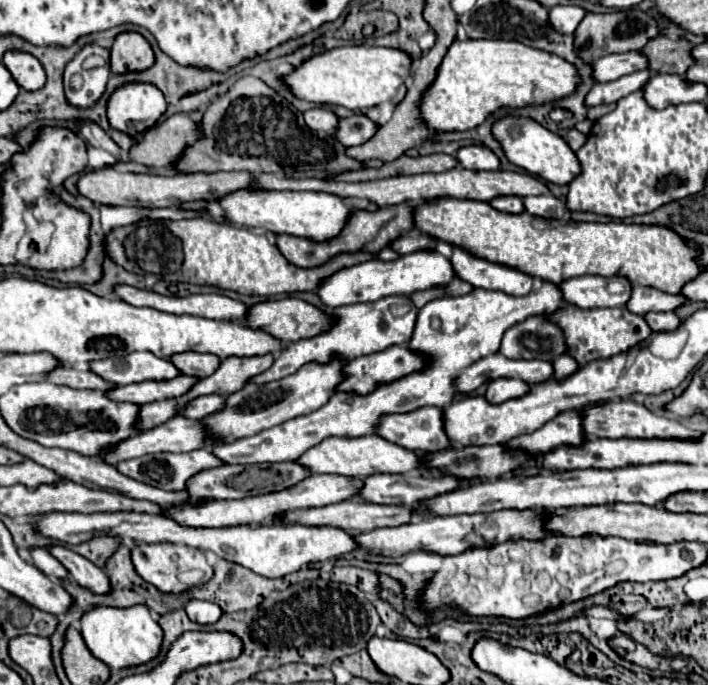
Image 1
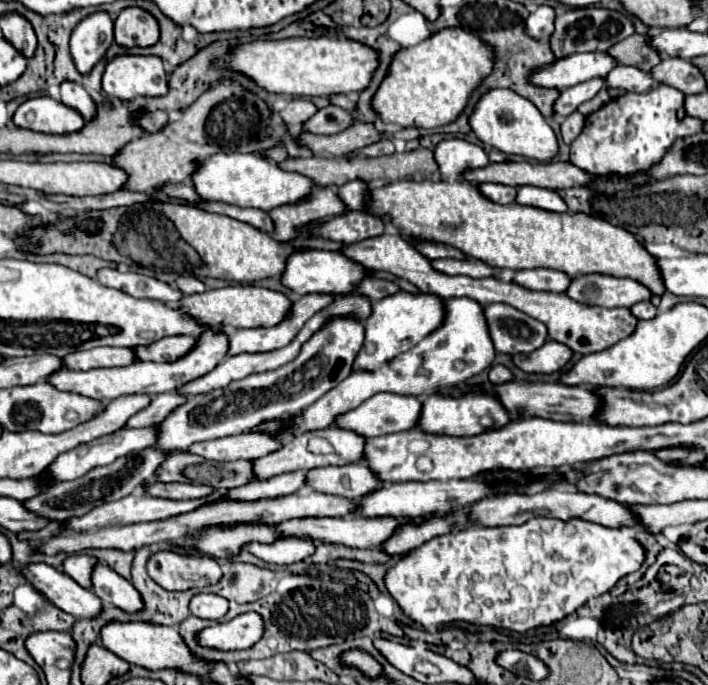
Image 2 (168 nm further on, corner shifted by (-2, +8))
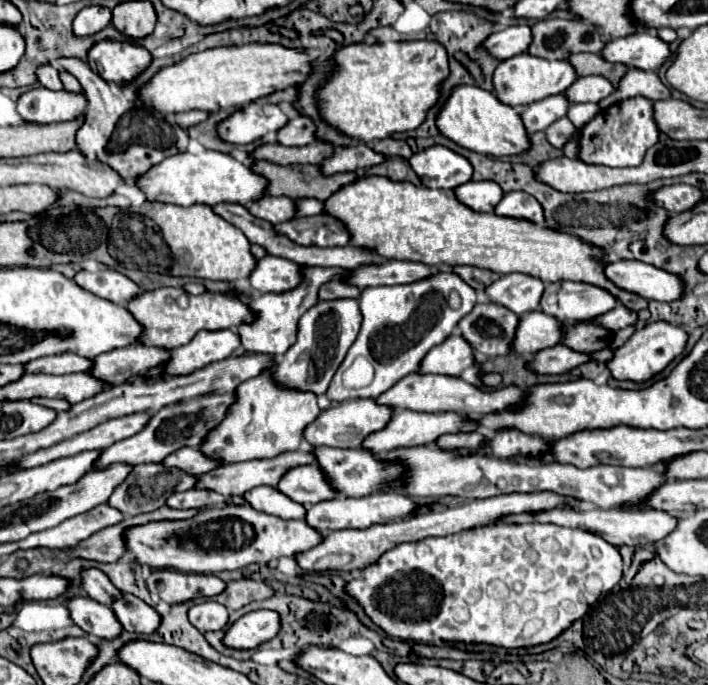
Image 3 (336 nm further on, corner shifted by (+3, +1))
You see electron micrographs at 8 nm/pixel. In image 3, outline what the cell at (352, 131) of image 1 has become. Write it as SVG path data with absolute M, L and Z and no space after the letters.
M293 114L289 124L279 130L277 140L283 146L307 146L317 140L317 126L309 116Z

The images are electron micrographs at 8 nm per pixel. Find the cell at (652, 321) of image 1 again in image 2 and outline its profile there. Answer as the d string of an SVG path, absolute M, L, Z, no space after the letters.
M640 301L640 303L636 303L636 305L630 307L630 313L636 319L652 319L652 317L656 317L658 309L650 301Z

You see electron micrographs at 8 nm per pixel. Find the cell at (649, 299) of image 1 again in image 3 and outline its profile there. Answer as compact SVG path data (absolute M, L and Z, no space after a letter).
M561 280L545 286L541 310L559 320L575 322L597 318L615 308L617 302L619 300L615 300L611 292L595 288L593 284L575 284Z

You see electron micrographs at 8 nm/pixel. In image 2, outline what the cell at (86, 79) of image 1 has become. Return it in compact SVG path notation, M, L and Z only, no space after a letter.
M96 11L84 17L72 31L72 57L80 73L88 73L100 61L114 41L114 23L108 11Z

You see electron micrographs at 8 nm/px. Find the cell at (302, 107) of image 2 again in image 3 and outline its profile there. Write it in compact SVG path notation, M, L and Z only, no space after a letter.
M255 100L245 106L245 110L233 112L231 118L219 124L219 134L231 144L251 144L263 138L267 132L277 132L287 124L285 112L277 106L263 100Z

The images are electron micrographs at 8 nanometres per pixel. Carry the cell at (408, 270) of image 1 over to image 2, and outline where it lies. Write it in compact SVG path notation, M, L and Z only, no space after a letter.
M294 251L286 259L286 267L280 275L280 283L294 291L296 295L306 293L348 293L366 277L366 269L348 261L348 257L334 251Z

